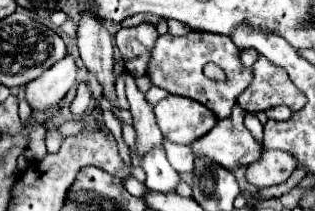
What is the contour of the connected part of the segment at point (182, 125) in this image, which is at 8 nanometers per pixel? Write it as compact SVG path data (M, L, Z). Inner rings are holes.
M169 95L159 101L155 105L155 115L163 137L183 145L199 139L217 123L207 107L181 95Z

